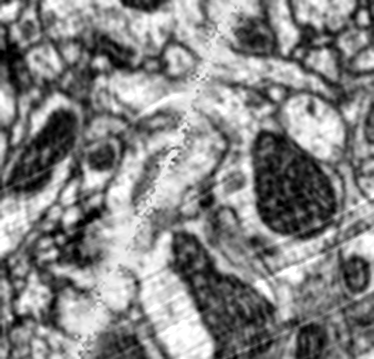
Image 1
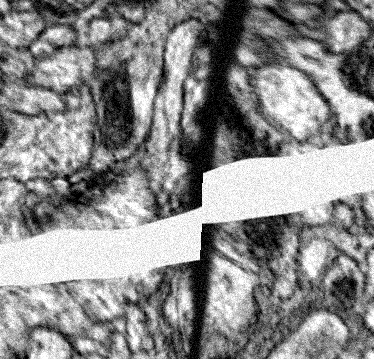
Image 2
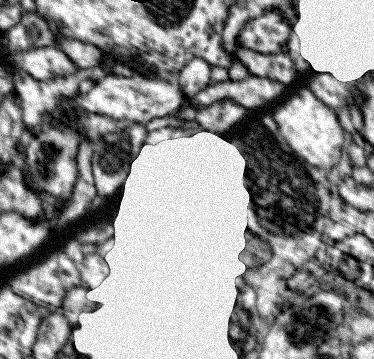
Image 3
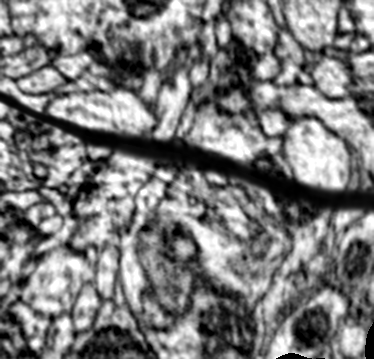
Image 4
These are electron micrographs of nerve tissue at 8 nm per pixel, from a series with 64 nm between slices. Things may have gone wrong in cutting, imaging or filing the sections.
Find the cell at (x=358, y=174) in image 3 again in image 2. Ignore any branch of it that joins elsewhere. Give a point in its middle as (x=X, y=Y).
(x=343, y=216)

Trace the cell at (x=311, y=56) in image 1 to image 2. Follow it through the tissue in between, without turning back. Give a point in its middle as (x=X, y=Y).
(x=351, y=30)

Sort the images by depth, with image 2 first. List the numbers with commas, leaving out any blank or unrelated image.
2, 4, 3, 1

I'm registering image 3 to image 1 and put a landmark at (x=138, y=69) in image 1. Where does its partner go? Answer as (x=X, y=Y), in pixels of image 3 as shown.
(x=163, y=81)

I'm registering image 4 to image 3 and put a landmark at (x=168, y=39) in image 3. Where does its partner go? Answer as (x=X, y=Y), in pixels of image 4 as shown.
(x=146, y=37)

